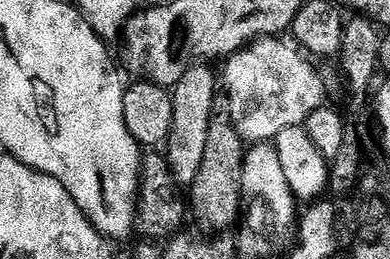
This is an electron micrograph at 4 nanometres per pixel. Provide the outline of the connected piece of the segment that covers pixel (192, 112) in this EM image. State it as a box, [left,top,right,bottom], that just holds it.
[164,64,220,188]

